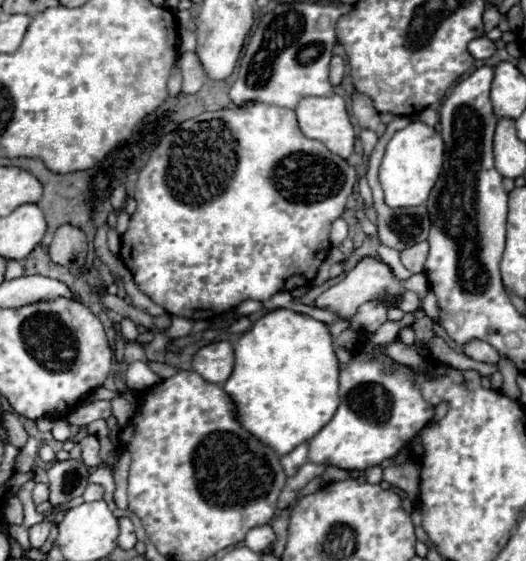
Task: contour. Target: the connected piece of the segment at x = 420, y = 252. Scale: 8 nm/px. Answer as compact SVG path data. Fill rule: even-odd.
M422 241L422 243L416 243L414 247L408 247L400 253L400 259L404 263L404 267L410 271L410 273L420 273L424 269L424 261L428 257L428 243Z

